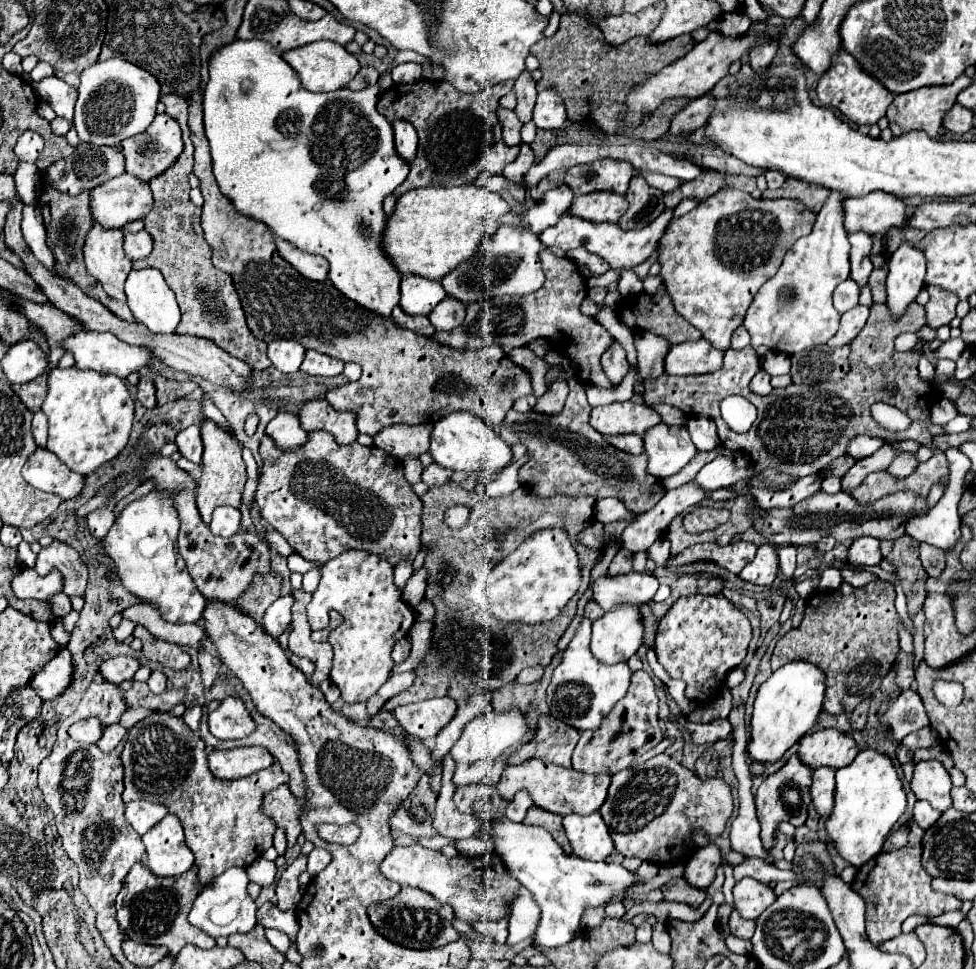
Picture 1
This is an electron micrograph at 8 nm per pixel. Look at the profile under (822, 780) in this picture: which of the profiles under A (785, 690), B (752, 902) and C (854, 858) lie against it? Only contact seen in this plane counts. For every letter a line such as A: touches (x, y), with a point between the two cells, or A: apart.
A: apart
B: apart
C: touches (834, 793)

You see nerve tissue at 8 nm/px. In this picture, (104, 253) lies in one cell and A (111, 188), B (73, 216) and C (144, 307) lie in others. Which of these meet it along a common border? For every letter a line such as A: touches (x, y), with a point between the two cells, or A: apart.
A: touches (106, 228)
B: touches (92, 275)
C: touches (124, 284)

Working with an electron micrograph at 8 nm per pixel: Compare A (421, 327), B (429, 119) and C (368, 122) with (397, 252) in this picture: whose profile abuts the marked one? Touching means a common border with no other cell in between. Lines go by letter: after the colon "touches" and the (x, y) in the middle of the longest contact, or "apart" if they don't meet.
A: apart
B: touches (434, 186)
C: touches (385, 253)

